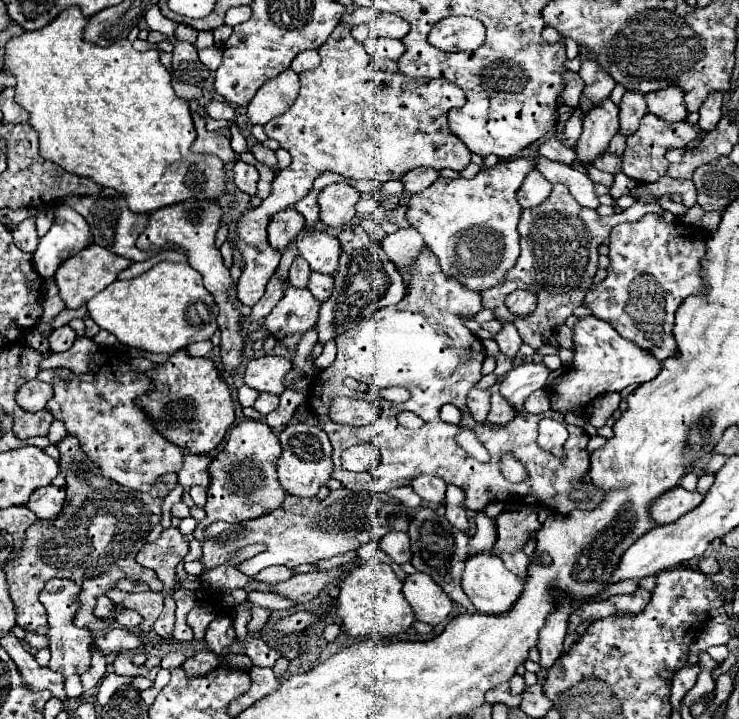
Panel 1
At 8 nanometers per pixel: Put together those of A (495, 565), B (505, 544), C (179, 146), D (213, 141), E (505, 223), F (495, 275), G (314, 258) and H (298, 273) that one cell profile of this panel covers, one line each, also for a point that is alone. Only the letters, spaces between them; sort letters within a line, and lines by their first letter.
A
B
C
D
E F
G
H

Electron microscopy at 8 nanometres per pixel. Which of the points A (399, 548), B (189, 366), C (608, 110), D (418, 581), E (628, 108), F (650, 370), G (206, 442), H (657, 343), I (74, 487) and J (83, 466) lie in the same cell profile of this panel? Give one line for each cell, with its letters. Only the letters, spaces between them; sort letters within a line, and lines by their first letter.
A
B G
C
D
E
F
H
I J

